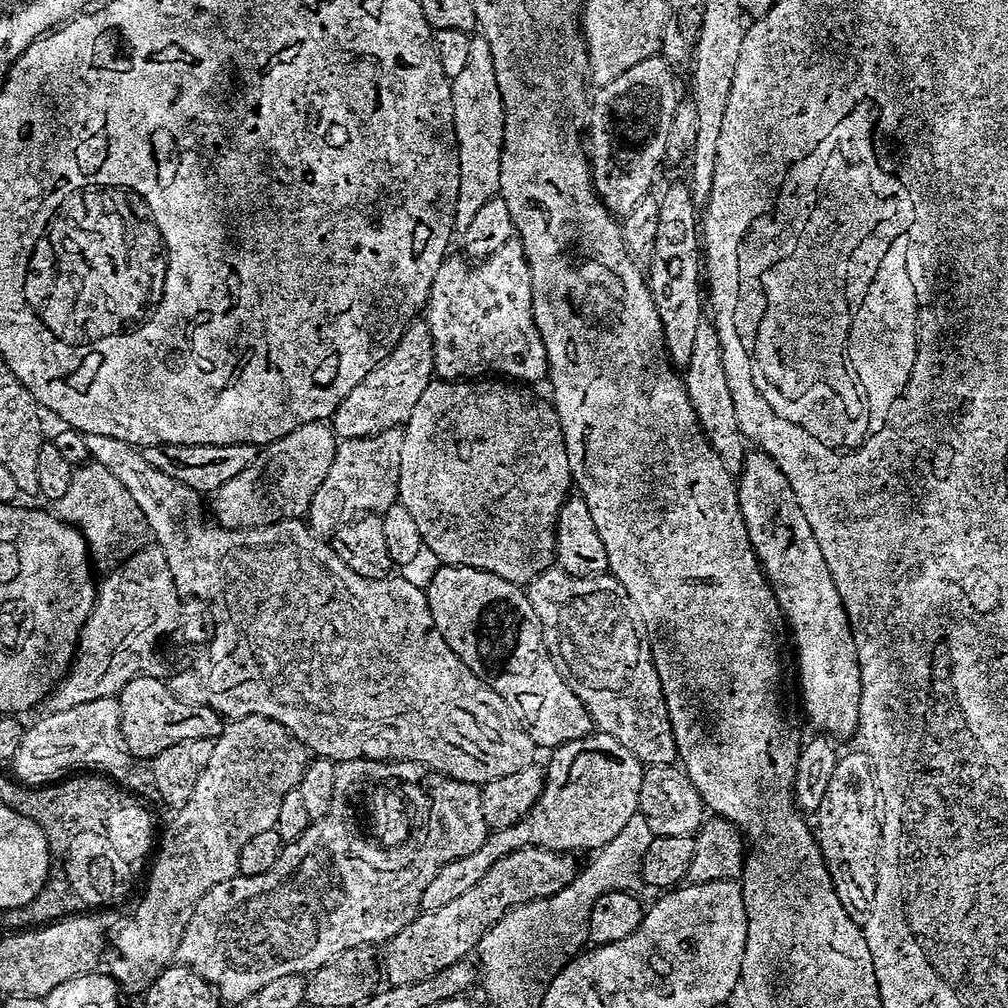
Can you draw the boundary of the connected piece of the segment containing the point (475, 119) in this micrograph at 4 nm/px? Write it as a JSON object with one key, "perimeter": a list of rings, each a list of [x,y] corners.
{"perimeter":[[[479,34],[472,36],[470,62],[466,62],[462,74],[452,82],[454,102],[454,130],[456,149],[460,163],[458,202],[456,203],[456,228],[470,226],[474,213],[491,196],[500,190],[500,151],[504,145],[504,107],[498,94],[498,82],[494,74],[494,62],[486,38]]]}

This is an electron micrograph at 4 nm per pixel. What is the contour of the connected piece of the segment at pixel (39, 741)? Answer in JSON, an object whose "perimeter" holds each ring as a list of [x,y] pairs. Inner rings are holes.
{"perimeter":[[[111,696],[70,710],[49,711],[36,725],[25,727],[18,754],[10,761],[11,775],[28,786],[52,786],[69,774],[89,770],[98,774],[120,772],[130,763],[128,749],[120,739],[118,704]]]}

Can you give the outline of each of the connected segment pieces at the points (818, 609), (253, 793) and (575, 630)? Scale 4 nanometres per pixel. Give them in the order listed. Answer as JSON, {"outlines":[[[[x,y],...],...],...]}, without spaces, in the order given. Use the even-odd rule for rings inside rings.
{"outlines":[[[[745,451],[736,493],[754,554],[772,587],[783,623],[792,631],[804,712],[817,733],[827,733],[833,738],[855,733],[861,727],[862,678],[858,650],[852,624],[838,594],[838,586],[834,586],[830,566],[826,566],[826,558],[822,558],[818,538],[814,538],[814,530],[810,530],[802,506],[798,506],[798,498],[790,482],[786,482],[786,474],[778,470],[774,458],[765,452]]],[[[243,716],[241,720],[225,723],[224,731],[216,737],[212,745],[210,762],[206,762],[206,770],[202,770],[202,774],[198,778],[198,786],[194,786],[194,794],[190,794],[190,802],[186,802],[184,808],[175,809],[173,816],[176,817],[169,822],[168,829],[164,832],[164,837],[161,840],[159,837],[158,851],[151,861],[151,864],[153,864],[152,873],[148,876],[148,889],[145,890],[144,897],[141,898],[140,905],[136,908],[136,920],[130,921],[116,936],[116,952],[120,957],[110,967],[110,973],[113,979],[119,981],[125,989],[128,987],[144,990],[156,983],[156,979],[158,979],[160,973],[173,963],[174,957],[177,955],[180,947],[180,938],[184,934],[184,925],[186,923],[184,900],[190,899],[189,901],[191,901],[193,898],[202,897],[218,882],[226,882],[237,875],[240,866],[240,851],[246,846],[246,842],[250,842],[250,838],[254,838],[254,834],[262,834],[262,830],[270,830],[276,827],[276,819],[279,816],[279,808],[282,806],[283,799],[286,798],[288,791],[295,789],[299,785],[300,780],[304,777],[305,770],[308,769],[309,763],[310,753],[305,748],[303,742],[297,736],[292,735],[288,729],[270,718],[266,718],[265,716]]],[[[553,566],[547,568],[540,576],[535,576],[526,585],[526,591],[530,598],[530,606],[534,606],[534,614],[538,614],[538,622],[542,622],[544,646],[551,663],[560,671],[562,679],[572,687],[572,693],[584,703],[588,712],[591,713],[595,727],[601,732],[609,732],[614,738],[618,738],[618,742],[622,742],[622,746],[626,746],[626,750],[630,750],[630,754],[637,756],[641,764],[645,766],[650,764],[676,764],[678,760],[676,738],[672,733],[672,722],[668,717],[668,707],[664,701],[660,675],[652,657],[653,637],[650,635],[648,623],[642,618],[642,610],[638,610],[638,606],[634,606],[634,598],[630,598],[630,594],[626,594],[626,586],[622,586],[622,582],[618,582],[616,577],[611,574],[578,578],[566,574],[559,566]]]]}

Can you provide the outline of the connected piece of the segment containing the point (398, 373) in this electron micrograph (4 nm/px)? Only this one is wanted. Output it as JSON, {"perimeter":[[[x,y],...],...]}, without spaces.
{"perimeter":[[[417,318],[409,324],[400,341],[394,346],[394,350],[390,350],[390,354],[386,358],[382,358],[382,362],[378,362],[378,366],[374,366],[374,370],[370,370],[370,374],[366,374],[366,378],[362,378],[362,382],[358,382],[358,386],[354,386],[354,390],[350,390],[350,394],[346,394],[346,398],[342,398],[342,402],[330,417],[333,434],[340,440],[349,440],[350,438],[373,436],[382,430],[398,428],[407,424],[418,398],[422,395],[422,390],[426,390],[426,386],[431,384],[434,379],[433,368],[432,339],[428,321]]]}

